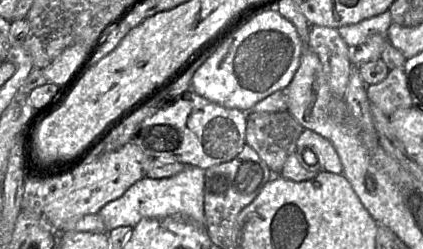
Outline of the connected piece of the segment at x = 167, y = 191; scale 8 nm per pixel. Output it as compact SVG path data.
M187 166L169 178L152 179L143 177L135 182L121 197L107 203L98 215L104 222L106 232L120 226L135 227L144 218L181 217L206 228L204 213L205 170Z

